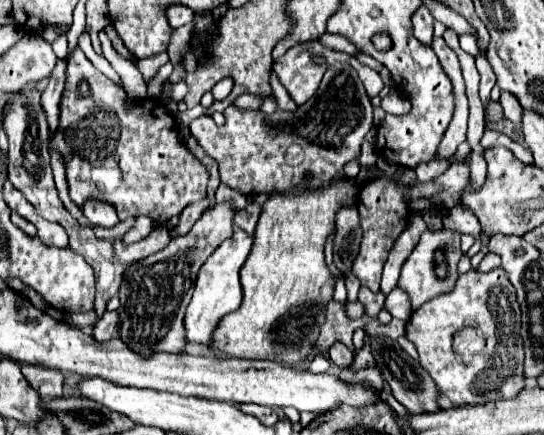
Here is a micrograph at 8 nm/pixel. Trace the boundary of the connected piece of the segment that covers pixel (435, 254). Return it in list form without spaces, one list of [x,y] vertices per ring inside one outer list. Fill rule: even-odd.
[[[426,230],[420,236],[420,242],[416,244],[414,252],[408,256],[408,260],[402,266],[400,282],[402,290],[408,292],[412,300],[412,310],[420,308],[424,302],[432,300],[434,296],[440,296],[442,292],[450,292],[458,280],[456,264],[462,258],[460,250],[460,234],[454,230]]]

